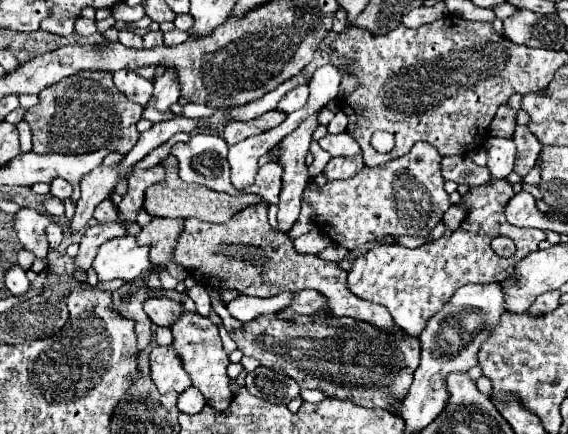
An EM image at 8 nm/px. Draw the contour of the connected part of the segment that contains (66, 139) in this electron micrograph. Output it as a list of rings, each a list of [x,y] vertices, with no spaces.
[[[76,72],[74,76],[44,88],[38,98],[38,104],[28,108],[24,114],[24,122],[28,122],[32,130],[36,154],[84,154],[96,150],[114,150],[124,156],[134,148],[140,136],[136,122],[142,118],[144,108],[128,100],[126,94],[114,86],[112,72]]]

